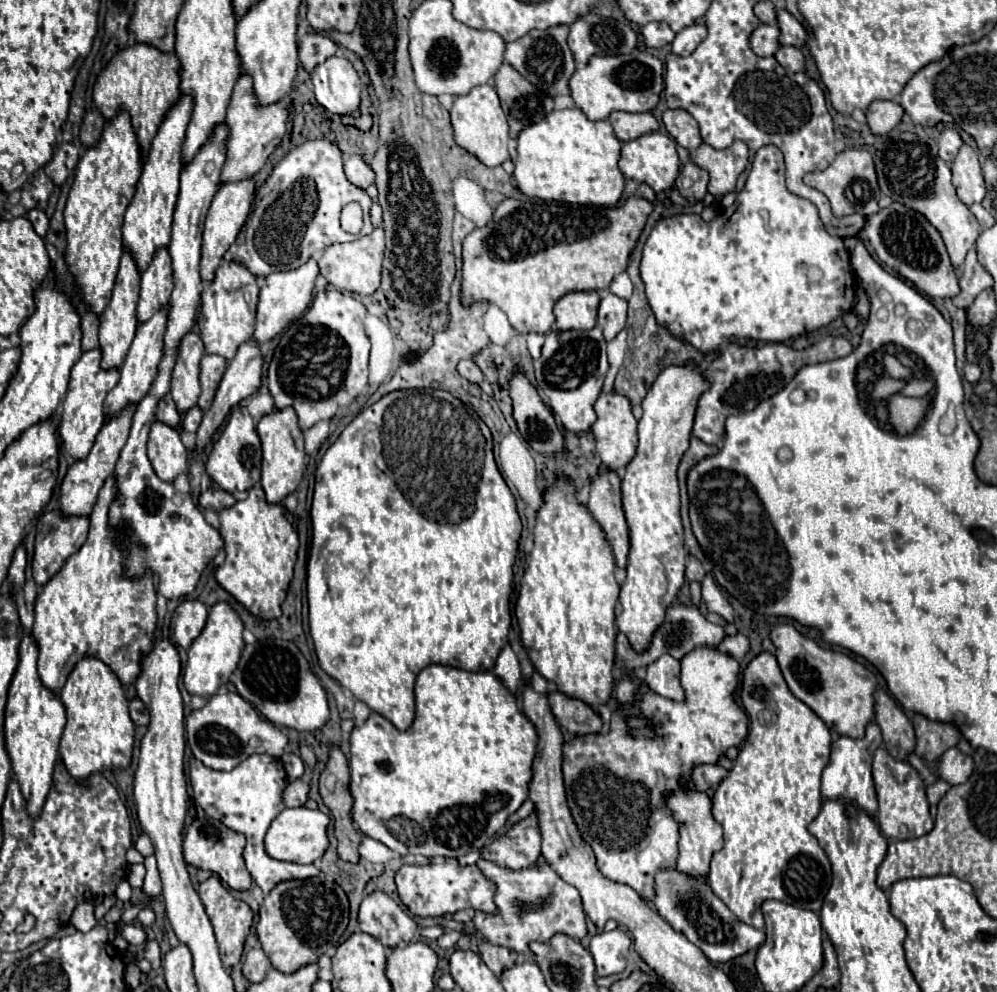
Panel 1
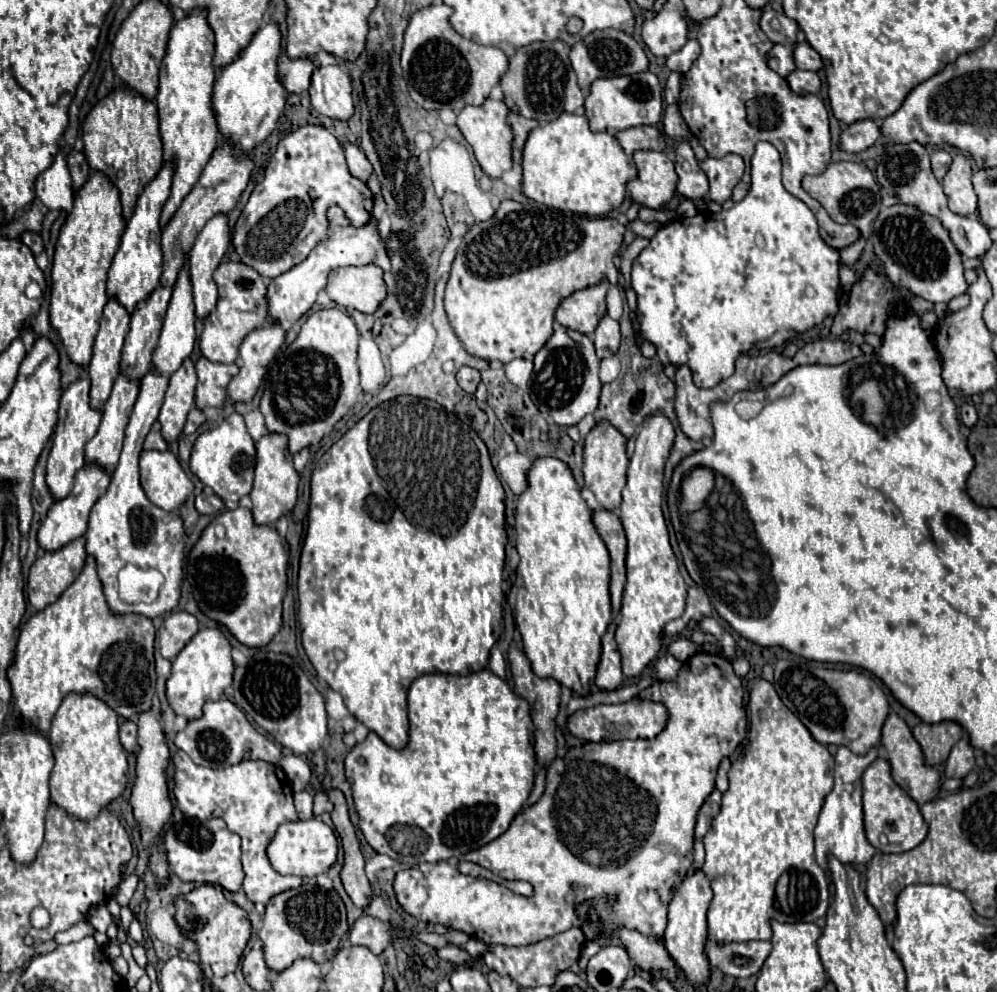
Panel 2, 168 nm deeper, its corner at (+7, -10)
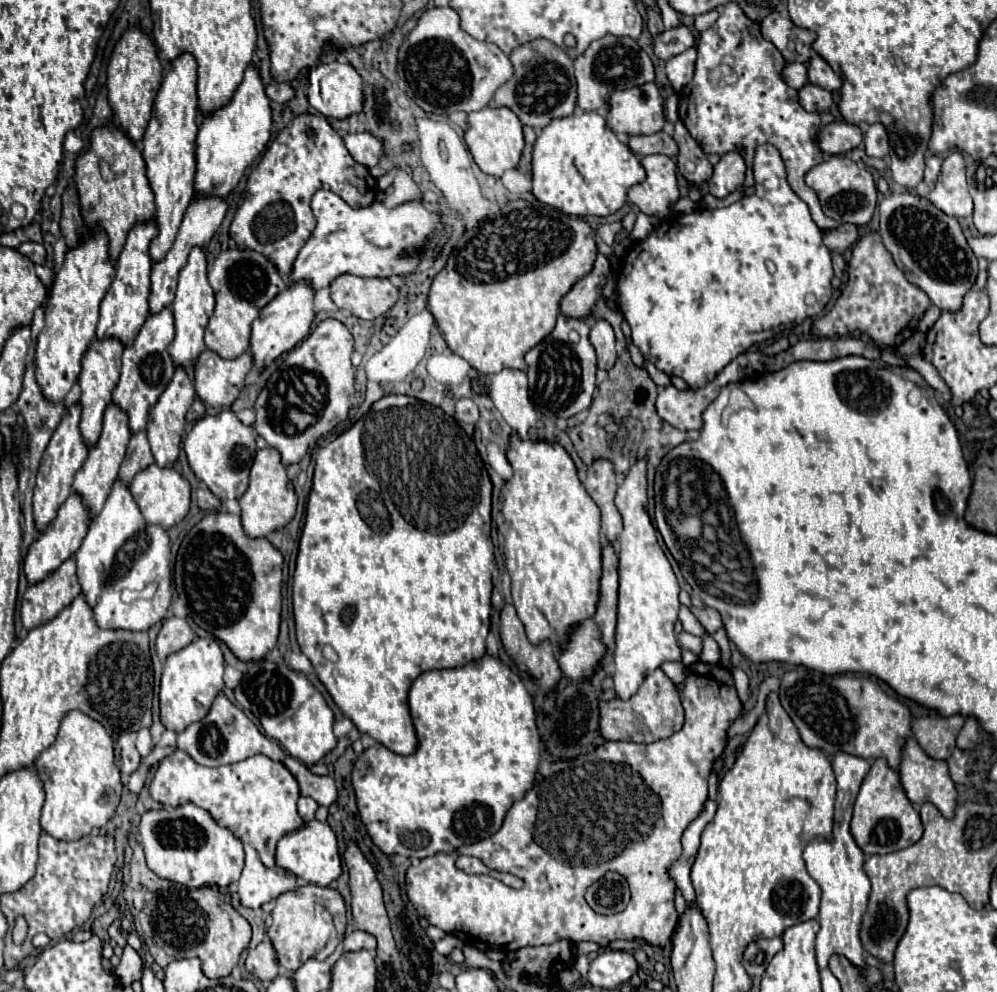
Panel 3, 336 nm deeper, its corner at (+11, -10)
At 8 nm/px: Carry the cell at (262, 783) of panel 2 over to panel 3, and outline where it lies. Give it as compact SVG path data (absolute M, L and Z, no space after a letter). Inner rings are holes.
M174 751L160 761L150 783L150 795L170 807L194 803L196 807L208 809L220 825L228 827L242 841L246 865L238 881L238 895L244 907L260 907L262 903L296 889L296 875L274 863L276 841L304 823L296 811L296 799L300 797L298 783L282 763L272 761L266 755L254 755L232 765L210 769L198 765L184 751Z

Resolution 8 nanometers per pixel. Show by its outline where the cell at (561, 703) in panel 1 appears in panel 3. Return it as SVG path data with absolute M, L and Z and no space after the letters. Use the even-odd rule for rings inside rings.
M656 669L640 685L638 693L630 699L612 699L600 707L598 731L608 741L634 741L634 743L654 743L676 733L684 723L684 711L680 707L680 697L676 695L674 683Z

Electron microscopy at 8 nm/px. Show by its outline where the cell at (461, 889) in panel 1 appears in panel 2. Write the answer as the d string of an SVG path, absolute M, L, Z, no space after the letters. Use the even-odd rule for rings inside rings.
M706 651L692 655L674 681L658 681L638 693L638 697L660 701L672 711L666 729L656 739L584 743L568 749L564 757L552 761L544 795L532 807L520 811L500 837L464 857L502 879L532 883L534 893L530 897L514 895L504 885L482 877L462 875L448 861L440 861L428 873L418 869L396 873L394 891L404 911L418 921L442 923L450 929L464 931L486 945L532 945L570 927L582 927L590 917L598 919L602 925L598 939L614 937L618 927L638 929L648 937L664 939L668 903L692 865L698 809L714 791L720 759L734 753L746 739L748 717L742 679L732 671L732 663ZM586 901L590 901L588 915L578 915L576 905Z

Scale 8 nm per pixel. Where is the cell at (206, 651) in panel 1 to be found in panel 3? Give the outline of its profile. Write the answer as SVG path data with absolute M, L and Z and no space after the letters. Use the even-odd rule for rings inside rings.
M198 637L188 647L180 649L178 653L168 655L164 669L162 669L162 683L160 683L160 717L168 729L184 731L190 723L200 721L214 697L224 689L224 657L220 645L214 639Z

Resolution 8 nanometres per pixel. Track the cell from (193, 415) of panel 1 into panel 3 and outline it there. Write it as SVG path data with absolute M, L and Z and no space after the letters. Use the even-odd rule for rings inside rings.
M196 399L196 401L192 403L192 407L188 409L188 413L186 413L186 421L188 421L188 423L192 423L192 421L198 421L200 417L204 417L204 413L206 413L206 407L204 407L204 403L202 403L200 399Z

